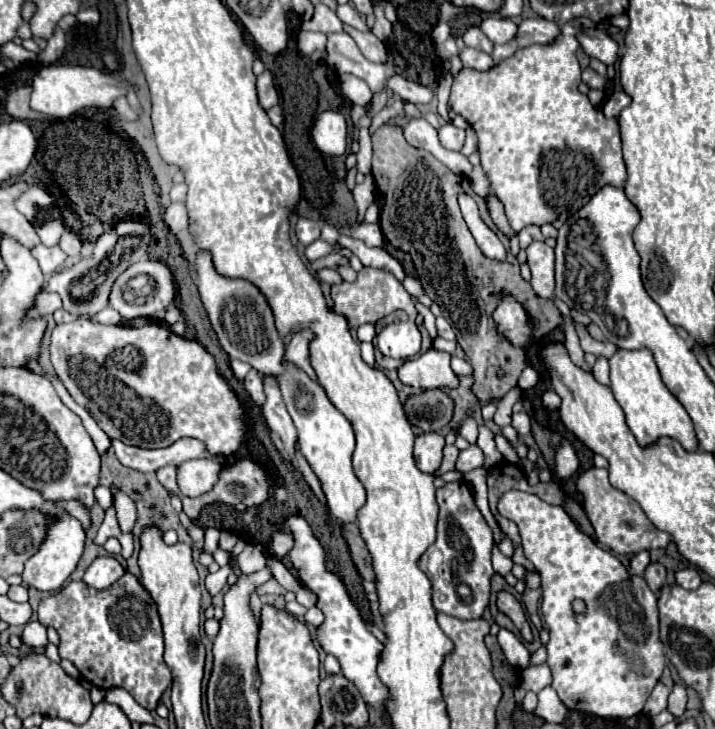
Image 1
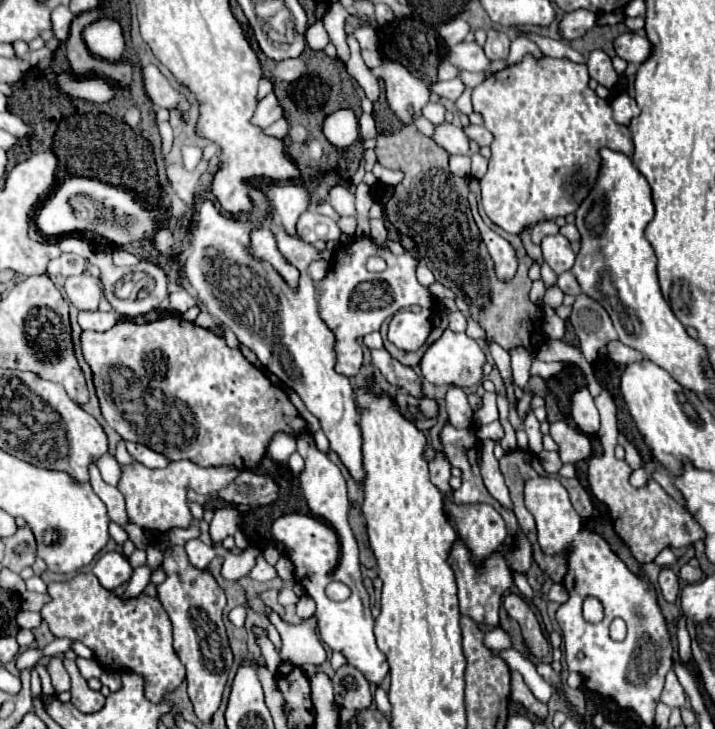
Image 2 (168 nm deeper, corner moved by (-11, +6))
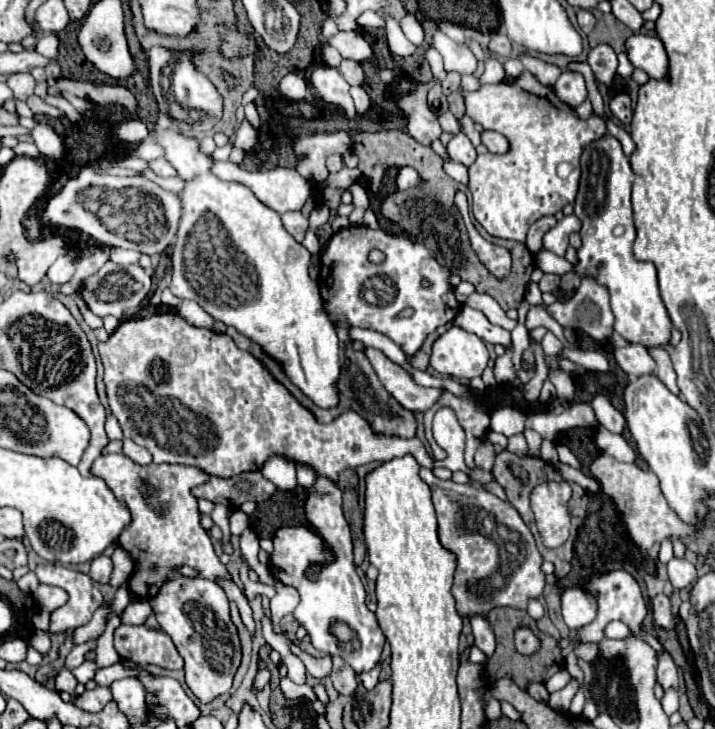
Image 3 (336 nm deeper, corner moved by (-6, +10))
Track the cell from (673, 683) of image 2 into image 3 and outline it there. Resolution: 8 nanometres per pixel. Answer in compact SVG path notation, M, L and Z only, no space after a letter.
M664 652L658 660L658 682L662 688L678 688L678 668L668 652Z

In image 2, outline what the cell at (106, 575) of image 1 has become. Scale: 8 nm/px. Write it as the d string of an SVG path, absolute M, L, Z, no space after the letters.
M107 552L103 554L95 566L93 566L93 574L99 578L101 586L107 590L115 590L121 584L129 582L133 568L129 564L129 560L123 554L117 552Z

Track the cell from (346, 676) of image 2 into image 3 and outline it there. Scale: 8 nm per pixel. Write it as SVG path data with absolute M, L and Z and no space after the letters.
M332 656L332 674L330 674L330 678L334 682L334 688L340 694L354 694L354 690L358 686L356 672L346 662L342 662L342 658L338 658L338 656Z

